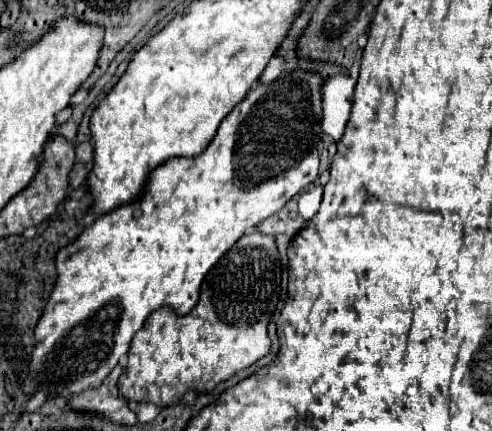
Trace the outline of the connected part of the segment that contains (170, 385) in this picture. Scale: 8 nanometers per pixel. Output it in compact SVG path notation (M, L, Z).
M251 231L243 235L205 275L201 285L201 297L195 309L187 315L177 315L171 307L153 311L145 325L137 331L127 353L127 367L119 377L121 393L131 401L149 401L155 405L171 405L183 399L187 389L211 391L217 383L229 379L237 371L249 367L271 349L267 335L269 319L277 307L281 291L281 257L273 235Z

